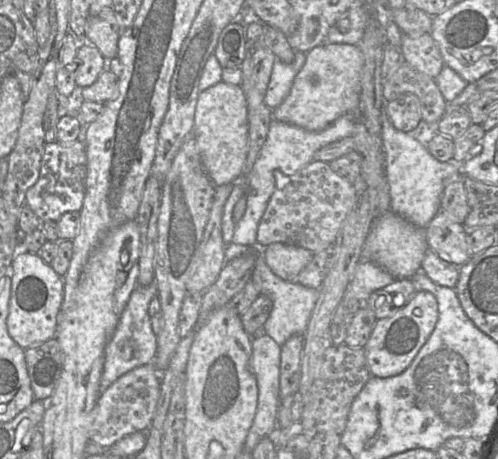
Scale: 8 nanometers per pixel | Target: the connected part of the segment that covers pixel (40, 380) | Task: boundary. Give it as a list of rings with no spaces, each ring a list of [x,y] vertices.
[[[56,338],[25,349],[25,361],[35,400],[51,397],[58,384],[64,354]]]

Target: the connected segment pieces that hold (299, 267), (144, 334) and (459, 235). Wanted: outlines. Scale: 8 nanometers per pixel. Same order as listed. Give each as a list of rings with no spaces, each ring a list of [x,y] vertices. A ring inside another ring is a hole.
[[[280,242],[272,243],[263,249],[266,264],[273,274],[284,281],[296,281],[313,255],[313,252],[303,247]]]
[[[155,282],[148,286],[137,285],[119,323],[105,348],[103,372],[100,381],[101,392],[133,369],[154,362],[157,350],[157,335],[151,325],[149,304],[158,295]]]
[[[440,209],[425,229],[429,249],[443,261],[461,267],[473,256],[468,245],[468,229],[452,221]]]

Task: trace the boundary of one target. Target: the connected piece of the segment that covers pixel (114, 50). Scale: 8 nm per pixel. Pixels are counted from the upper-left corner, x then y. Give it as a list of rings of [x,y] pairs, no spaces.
[[[104,9],[98,16],[88,17],[85,37],[104,58],[112,60],[118,55],[118,41],[122,31],[114,10]]]

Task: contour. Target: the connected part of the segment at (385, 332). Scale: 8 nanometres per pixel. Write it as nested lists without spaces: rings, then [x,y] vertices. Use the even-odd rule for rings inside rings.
[[[428,291],[416,292],[409,303],[395,315],[377,320],[368,342],[363,347],[371,375],[387,378],[402,373],[428,340],[437,320],[438,302]],[[417,308],[422,311],[420,316],[413,312]]]

